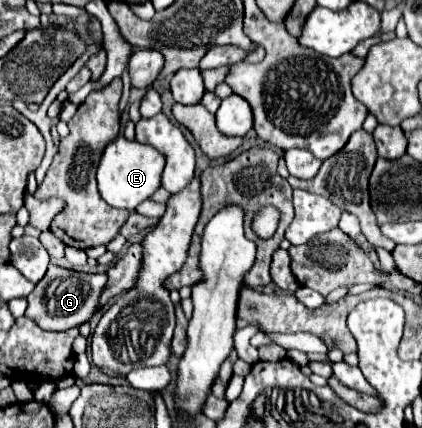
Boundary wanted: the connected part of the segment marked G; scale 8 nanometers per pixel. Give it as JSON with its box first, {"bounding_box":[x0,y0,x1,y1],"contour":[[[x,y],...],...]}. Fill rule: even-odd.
{"bounding_box":[26,264,106,330],"contour":[[[50,264],[46,276],[26,296],[26,316],[34,320],[42,330],[68,330],[82,322],[88,322],[96,312],[100,290],[106,284],[106,274],[82,274]]]}

